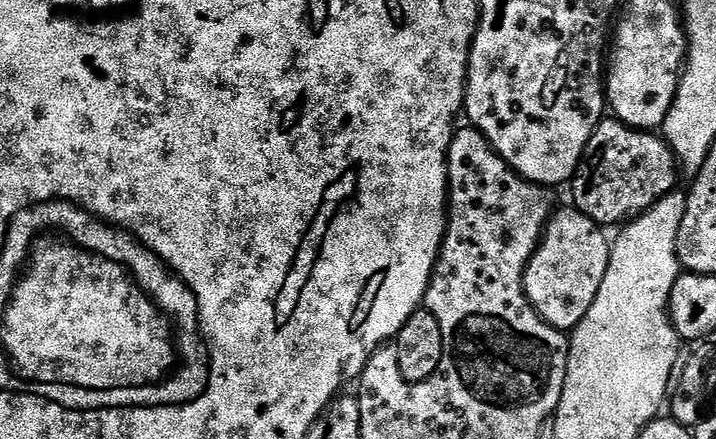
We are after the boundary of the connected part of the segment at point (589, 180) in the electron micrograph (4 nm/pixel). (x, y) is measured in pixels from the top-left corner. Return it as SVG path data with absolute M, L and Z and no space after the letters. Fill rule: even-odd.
M605 118L600 121L595 134L586 146L582 164L585 169L593 168L593 172L589 176L577 174L572 177L570 189L572 188L573 201L571 200L571 203L577 212L585 212L591 220L595 220L601 226L616 223L619 225L621 222L627 222L639 216L650 206L654 206L654 202L658 202L667 192L677 187L678 156L667 140L651 131L632 128L629 124L624 124L615 118Z

